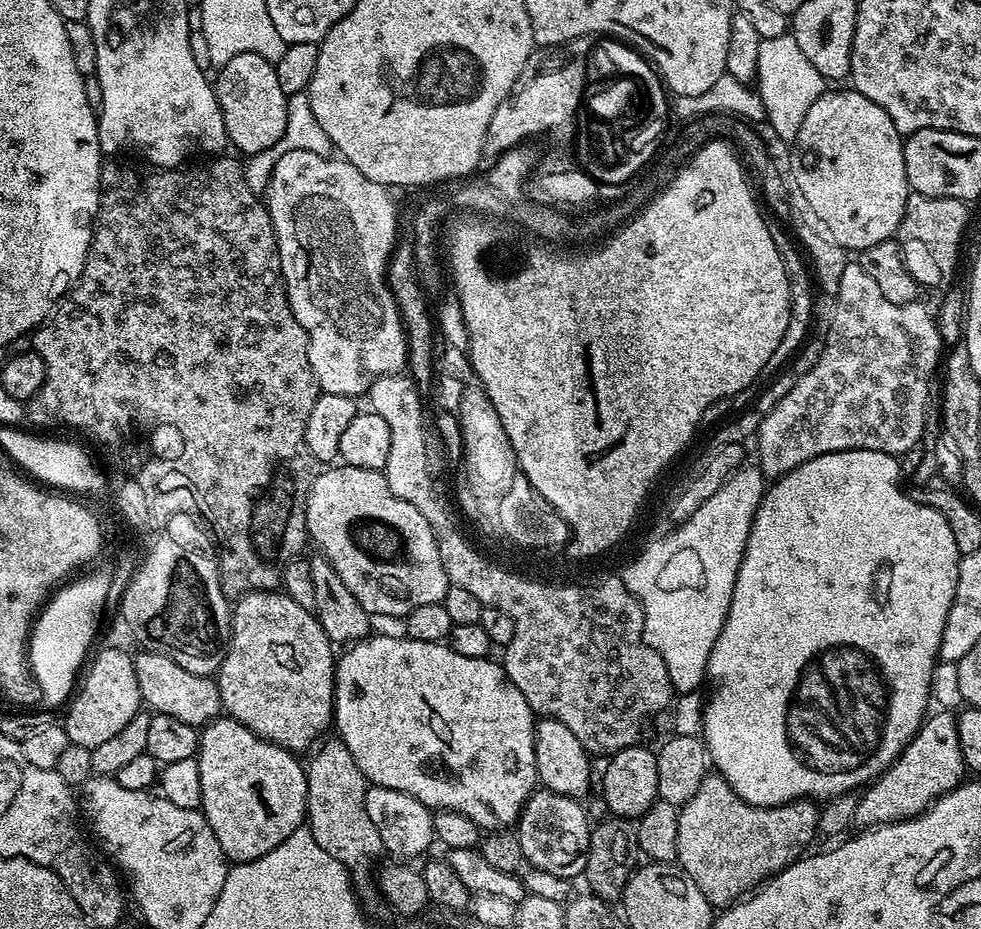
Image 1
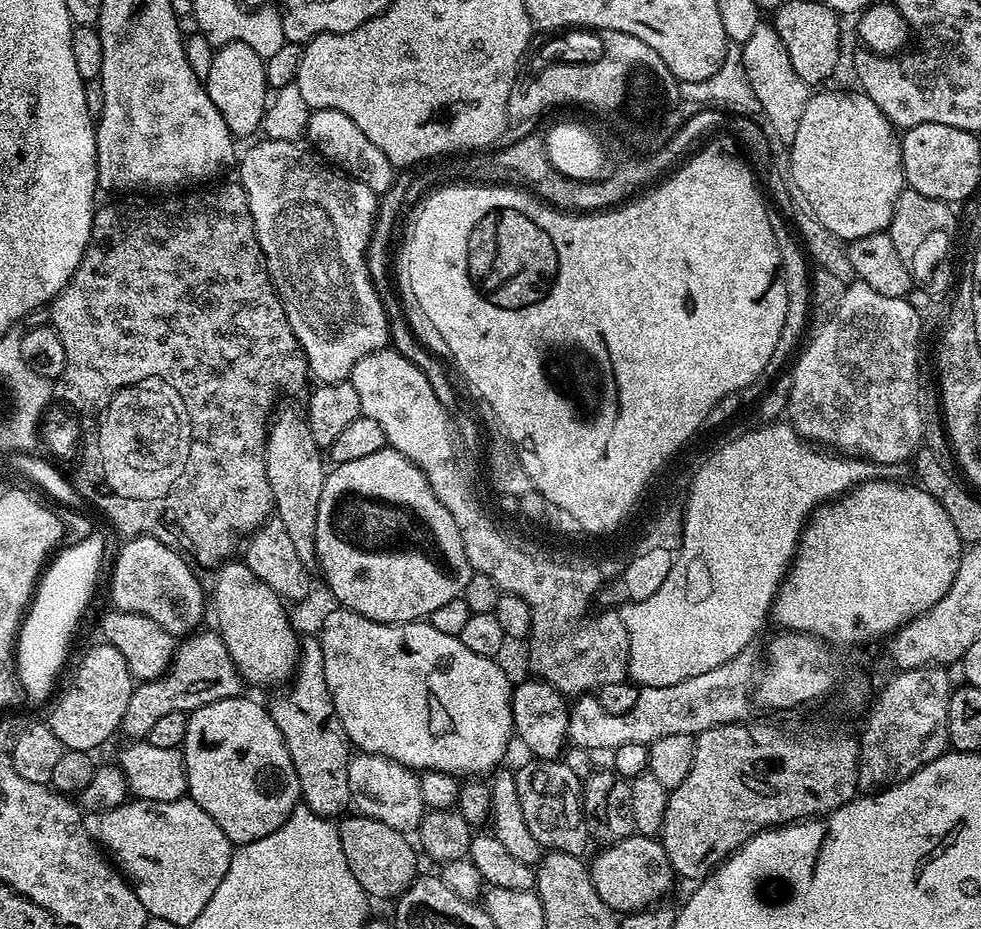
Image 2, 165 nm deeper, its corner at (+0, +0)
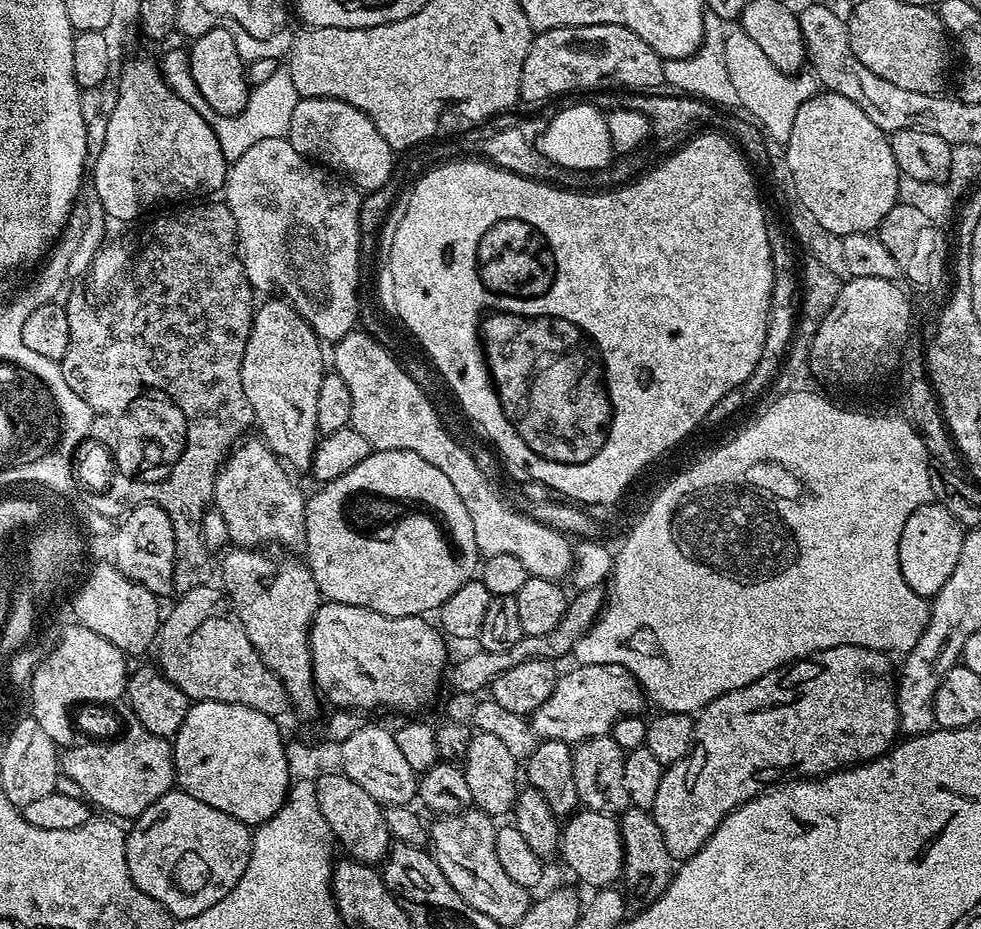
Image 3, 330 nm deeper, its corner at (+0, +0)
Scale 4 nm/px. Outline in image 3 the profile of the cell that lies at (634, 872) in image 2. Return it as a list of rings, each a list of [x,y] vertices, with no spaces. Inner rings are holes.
[[[580,810],[567,817],[560,833],[560,847],[558,856],[564,859],[564,864],[581,880],[584,884],[589,884],[592,890],[608,890],[613,887],[612,884],[621,879],[624,871],[624,847],[620,841],[619,823],[606,812],[593,812],[589,810]]]

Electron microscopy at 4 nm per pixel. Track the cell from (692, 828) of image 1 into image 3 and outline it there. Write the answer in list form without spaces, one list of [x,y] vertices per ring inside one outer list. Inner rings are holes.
[[[843,644],[827,648],[811,656],[805,656],[802,660],[794,660],[782,668],[774,669],[770,674],[742,686],[738,690],[730,690],[714,702],[710,702],[695,717],[696,738],[687,756],[676,764],[667,765],[664,769],[664,777],[658,786],[658,795],[654,797],[654,806],[650,809],[654,822],[658,822],[658,830],[662,830],[662,839],[666,842],[666,850],[670,850],[673,861],[683,862],[688,860],[718,830],[718,826],[736,808],[742,807],[747,800],[761,795],[769,786],[775,785],[792,768],[792,776],[796,778],[815,778],[817,776],[829,776],[831,772],[840,772],[843,768],[854,768],[857,764],[866,764],[869,760],[876,760],[893,747],[898,740],[900,729],[900,715],[896,705],[896,686],[898,683],[894,664],[890,661],[889,653],[879,652],[873,648],[863,648],[857,644]]]

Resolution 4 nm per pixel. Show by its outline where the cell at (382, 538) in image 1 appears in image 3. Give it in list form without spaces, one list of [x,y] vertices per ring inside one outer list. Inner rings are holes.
[[[386,450],[385,452],[372,451],[354,470],[346,470],[342,478],[334,478],[329,484],[320,484],[313,496],[307,497],[304,509],[306,510],[306,542],[304,548],[306,563],[312,572],[314,582],[318,582],[318,590],[325,601],[333,604],[349,604],[359,608],[369,608],[383,616],[390,618],[406,618],[407,616],[427,617],[428,612],[435,613],[461,586],[466,586],[468,580],[477,575],[478,565],[481,563],[482,554],[474,542],[474,522],[470,522],[470,514],[466,510],[466,502],[458,498],[458,490],[438,466],[430,466],[426,458],[406,450]]]

